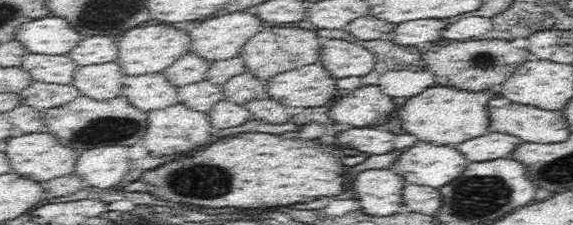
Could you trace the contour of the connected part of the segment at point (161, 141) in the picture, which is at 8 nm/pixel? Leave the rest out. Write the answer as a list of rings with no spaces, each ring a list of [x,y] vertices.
[[[176,103],[167,108],[156,109],[147,112],[148,127],[142,139],[143,145],[153,155],[172,155],[172,153],[184,153],[192,149],[200,149],[212,143],[212,127],[209,114],[196,111],[186,105]]]

